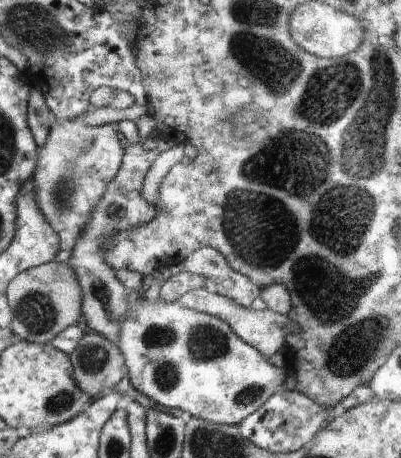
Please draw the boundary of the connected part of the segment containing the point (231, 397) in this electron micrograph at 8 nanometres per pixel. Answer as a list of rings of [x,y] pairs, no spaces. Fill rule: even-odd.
[[[119,269],[116,275],[119,280],[123,282],[124,286],[127,286],[128,289],[133,291],[130,294],[130,312],[128,313],[127,320],[122,325],[122,330],[120,331],[120,340],[118,341],[119,348],[125,356],[125,369],[127,375],[130,377],[130,385],[141,394],[146,395],[147,398],[154,399],[154,401],[161,406],[182,411],[185,416],[201,417],[202,419],[218,425],[239,425],[242,420],[245,420],[247,416],[252,412],[255,412],[255,410],[257,410],[262,404],[265,404],[265,402],[269,400],[269,397],[274,392],[277,392],[277,389],[282,387],[288,391],[294,390],[296,380],[293,376],[289,375],[290,371],[288,370],[288,366],[273,366],[256,348],[243,342],[243,340],[231,330],[231,327],[220,318],[181,306],[177,301],[168,303],[163,302],[161,298],[159,300],[151,300],[151,296],[145,294],[145,290],[143,289],[145,278],[137,271]]]

